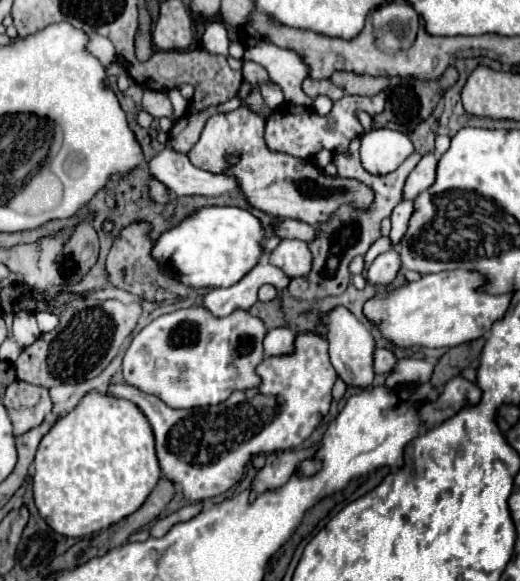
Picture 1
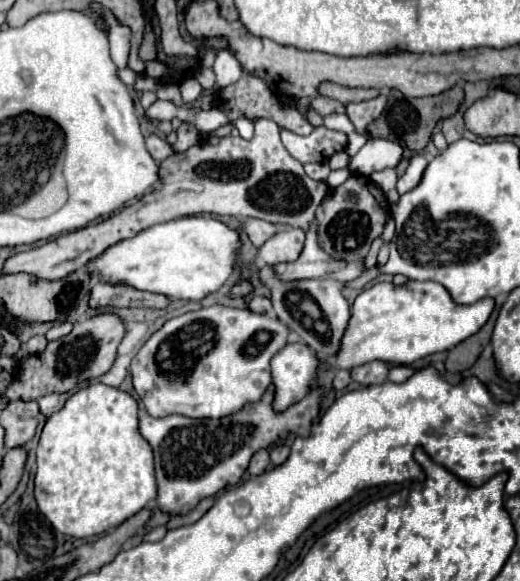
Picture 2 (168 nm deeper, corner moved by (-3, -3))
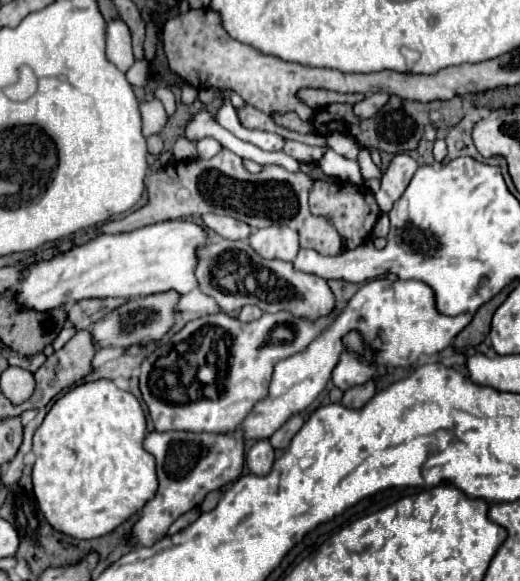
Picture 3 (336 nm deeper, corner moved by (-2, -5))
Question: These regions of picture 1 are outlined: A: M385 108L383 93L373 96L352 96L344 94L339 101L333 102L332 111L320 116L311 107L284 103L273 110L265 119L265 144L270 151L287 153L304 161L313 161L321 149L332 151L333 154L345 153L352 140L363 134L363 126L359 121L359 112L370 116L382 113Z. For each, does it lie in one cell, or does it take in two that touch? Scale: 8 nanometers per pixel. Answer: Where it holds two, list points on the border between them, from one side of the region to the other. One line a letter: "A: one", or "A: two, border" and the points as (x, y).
A: one

